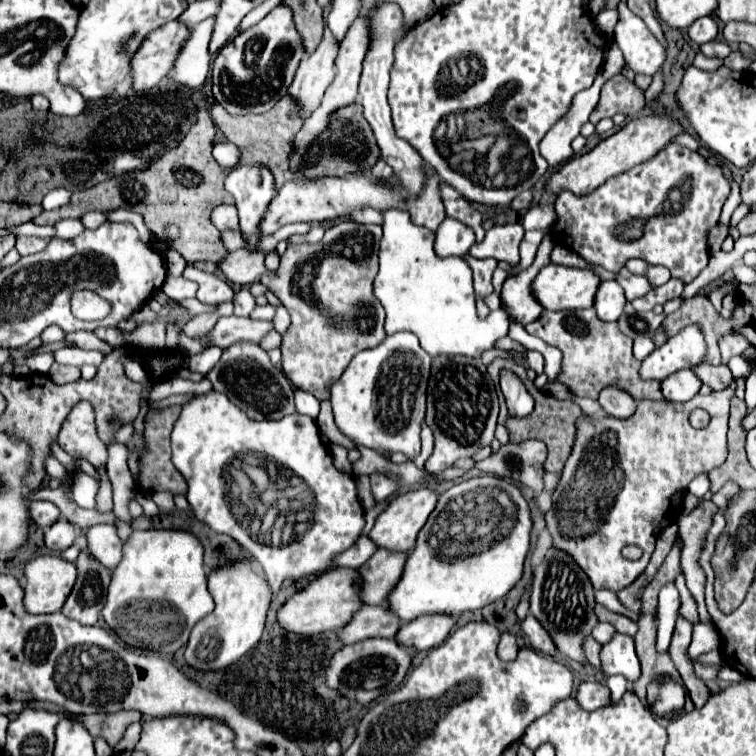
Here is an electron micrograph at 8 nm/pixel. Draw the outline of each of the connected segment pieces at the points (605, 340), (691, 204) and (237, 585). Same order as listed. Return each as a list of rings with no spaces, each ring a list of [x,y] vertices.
[[[595,308],[565,310],[565,312],[545,310],[539,316],[539,320],[527,324],[525,330],[563,352],[559,378],[561,378],[561,384],[565,384],[575,396],[597,400],[603,388],[617,386],[625,390],[629,396],[633,396],[635,400],[665,400],[659,380],[643,380],[639,376],[641,362],[635,360],[631,352],[633,340],[623,336],[617,322],[599,320]]]
[[[673,142],[665,146],[653,160],[647,160],[631,170],[609,178],[597,190],[575,196],[569,190],[561,190],[555,202],[557,220],[551,226],[551,236],[555,242],[569,246],[585,262],[597,264],[605,270],[619,272],[629,258],[643,258],[649,264],[659,264],[671,270],[673,278],[681,278],[689,284],[709,260],[709,230],[717,226],[721,206],[729,196],[729,184],[723,178],[721,170],[709,164],[699,152]]]
[[[231,564],[231,568],[219,568],[219,572],[211,572],[209,574],[209,592],[215,600],[215,610],[211,612],[211,616],[207,616],[207,620],[201,620],[193,628],[187,650],[185,650],[187,664],[201,672],[217,672],[217,670],[229,668],[241,656],[245,656],[259,642],[259,638],[263,634],[265,612],[271,602],[271,588],[269,588],[265,576],[253,564]]]

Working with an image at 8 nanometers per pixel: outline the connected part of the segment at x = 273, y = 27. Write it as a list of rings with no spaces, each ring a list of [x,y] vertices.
[[[285,4],[273,8],[261,22],[239,32],[229,44],[225,44],[213,62],[213,98],[231,114],[263,114],[269,112],[289,90],[301,58],[305,56],[303,38],[295,28],[293,10]]]

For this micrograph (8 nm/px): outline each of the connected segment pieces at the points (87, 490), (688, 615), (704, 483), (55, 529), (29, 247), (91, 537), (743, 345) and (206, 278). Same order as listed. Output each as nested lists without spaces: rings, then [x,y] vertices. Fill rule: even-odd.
[[[83,476],[79,484],[75,484],[75,488],[71,490],[71,496],[81,508],[95,508],[97,490],[99,490],[99,480],[93,476]]]
[[[679,574],[679,576],[677,576],[677,580],[675,580],[675,586],[677,586],[679,594],[681,594],[681,608],[679,608],[679,614],[681,614],[681,616],[683,616],[685,620],[689,620],[689,622],[691,622],[693,626],[695,626],[695,624],[699,624],[699,614],[697,614],[697,602],[693,600],[691,592],[687,590],[683,574]]]
[[[705,474],[697,476],[697,478],[689,484],[689,492],[691,492],[691,494],[695,494],[697,498],[701,498],[707,490],[709,490],[709,480],[707,480],[707,476],[705,476]]]
[[[55,522],[47,532],[45,532],[45,546],[51,552],[63,552],[77,540],[77,530],[69,522]]]
[[[17,236],[17,244],[15,244],[15,248],[17,248],[17,252],[19,252],[21,256],[25,256],[25,254],[39,252],[41,248],[45,248],[45,244],[47,244],[47,240],[27,238],[27,236]]]
[[[91,526],[87,530],[87,546],[89,552],[107,568],[115,568],[121,560],[123,542],[117,536],[115,526]]]
[[[725,334],[719,338],[719,350],[721,350],[721,356],[723,356],[723,364],[727,364],[727,360],[735,354],[741,354],[745,352],[747,348],[753,348],[753,344],[749,340],[745,340],[745,336],[739,336],[739,334]]]
[[[187,266],[183,276],[187,280],[193,280],[199,284],[199,290],[197,290],[197,300],[201,304],[217,304],[217,302],[223,302],[223,300],[233,300],[233,288],[221,280],[217,274],[209,274],[209,272],[203,272],[203,270],[197,270],[195,266]]]

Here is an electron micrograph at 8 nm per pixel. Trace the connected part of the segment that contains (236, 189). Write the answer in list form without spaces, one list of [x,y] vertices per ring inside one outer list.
[[[237,166],[237,168],[227,176],[225,188],[227,188],[227,192],[233,194],[235,206],[237,206],[237,210],[239,210],[239,228],[241,228],[241,232],[243,232],[241,236],[243,236],[243,240],[245,240],[245,244],[247,244],[245,250],[255,252],[255,250],[257,250],[257,244],[259,244],[259,240],[261,240],[261,230],[259,230],[261,220],[263,220],[263,216],[265,216],[265,212],[267,212],[269,202],[271,202],[273,196],[275,196],[275,192],[273,192],[273,176],[271,176],[271,172],[269,172],[267,168],[263,168],[263,166]]]

